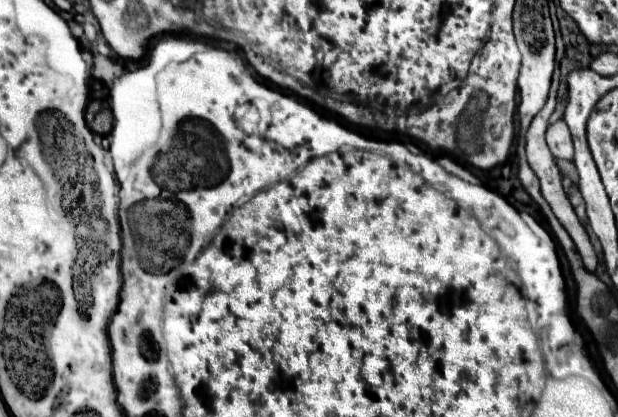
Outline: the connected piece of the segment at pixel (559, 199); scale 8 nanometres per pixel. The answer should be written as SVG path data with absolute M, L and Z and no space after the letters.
M556 65L554 75L552 75L552 87L550 87L550 93L548 93L548 101L546 101L544 107L538 111L538 115L532 119L530 129L528 129L528 133L526 133L526 157L528 157L528 165L532 167L532 171L536 173L536 177L540 179L540 191L542 191L544 199L548 201L548 205L552 207L552 213L556 215L556 219L560 219L560 223L564 225L564 229L566 229L568 235L572 237L572 241L574 241L574 245L576 245L576 249L578 249L578 253L580 253L580 257L582 257L582 261L584 261L586 271L594 273L594 269L596 269L596 265L598 265L594 247L592 247L592 243L590 243L586 231L584 231L584 227L580 225L580 221L578 221L578 217L576 217L576 213L574 213L574 209L572 209L568 197L564 195L564 189L562 189L562 175L560 175L560 171L558 171L558 167L556 167L556 163L554 163L554 157L552 157L552 153L550 153L546 141L544 141L544 133L546 133L546 127L548 127L548 119L550 119L554 107L556 107L558 79L560 79L560 69L558 69L558 65Z

